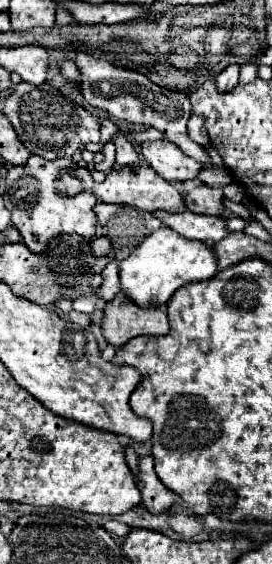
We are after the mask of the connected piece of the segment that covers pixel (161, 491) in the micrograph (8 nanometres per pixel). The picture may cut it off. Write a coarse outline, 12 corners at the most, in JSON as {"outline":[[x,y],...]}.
{"outline":[[151,455],[139,459],[135,479],[143,505],[161,513],[179,501],[155,475]]}

